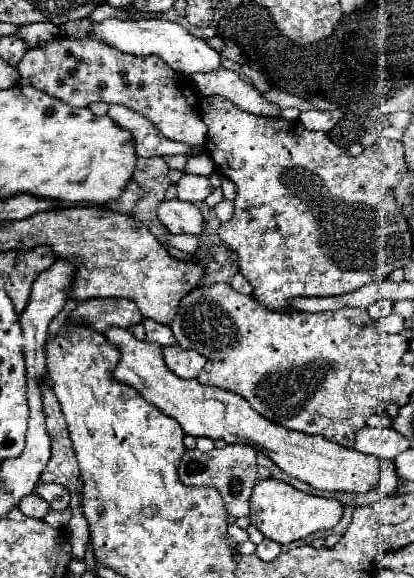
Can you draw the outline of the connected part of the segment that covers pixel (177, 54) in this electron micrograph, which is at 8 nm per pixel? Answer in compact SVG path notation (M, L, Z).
M82 19L82 21L70 21L64 23L60 27L60 33L64 37L96 37L102 39L106 43L110 43L112 47L130 53L130 55L158 55L162 57L176 73L180 75L194 75L194 73L212 73L218 71L218 67L222 67L222 59L220 53L212 47L208 47L208 43L204 39L194 37L192 33L188 33L184 27L180 27L178 23L172 21L164 21L164 19L140 19L140 21L120 21L120 19L106 19L102 23L92 23L90 19Z

